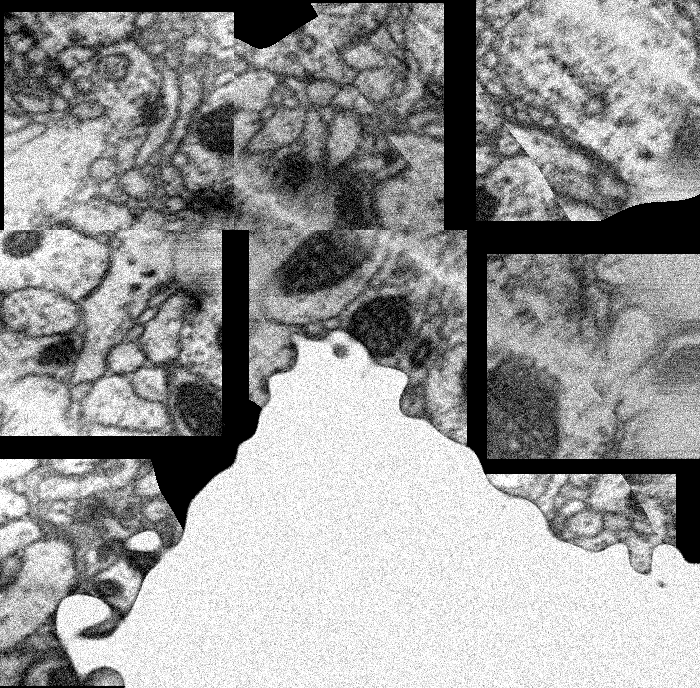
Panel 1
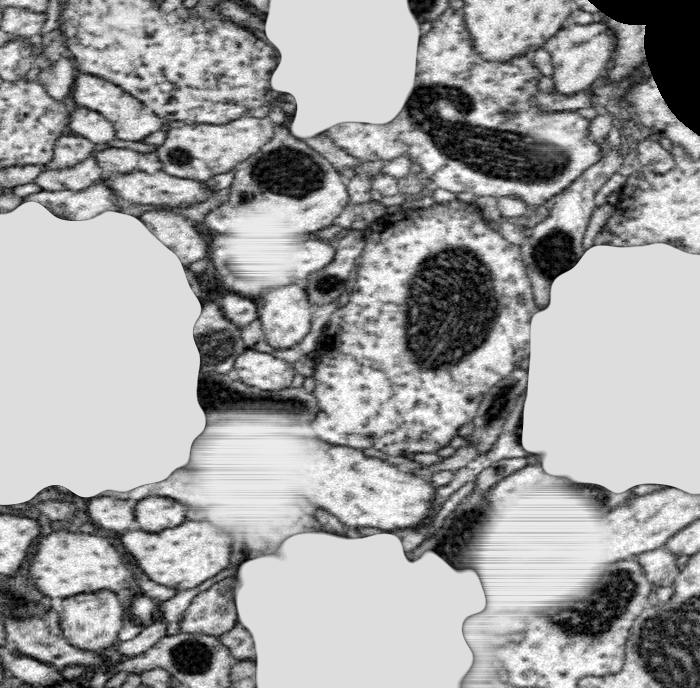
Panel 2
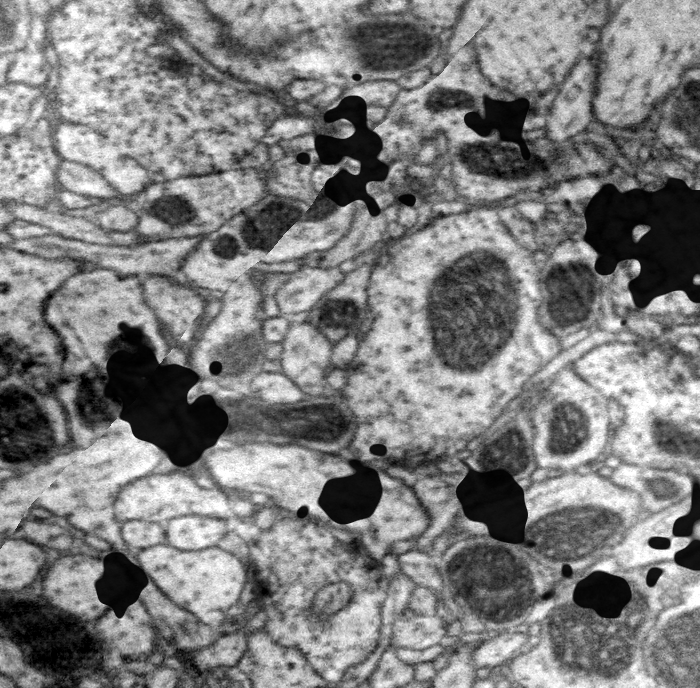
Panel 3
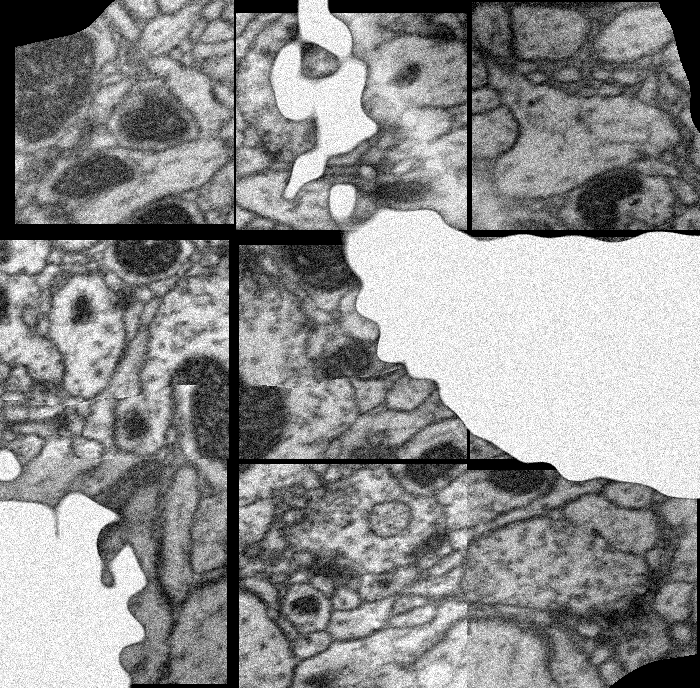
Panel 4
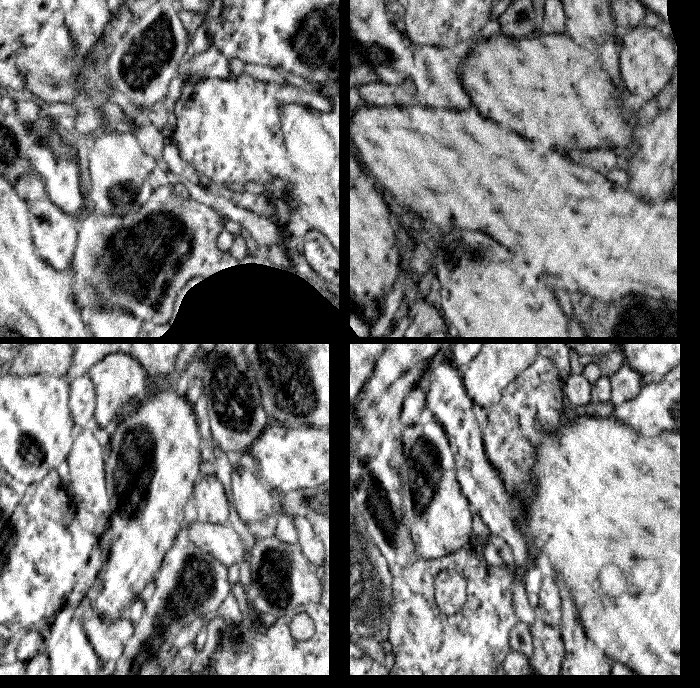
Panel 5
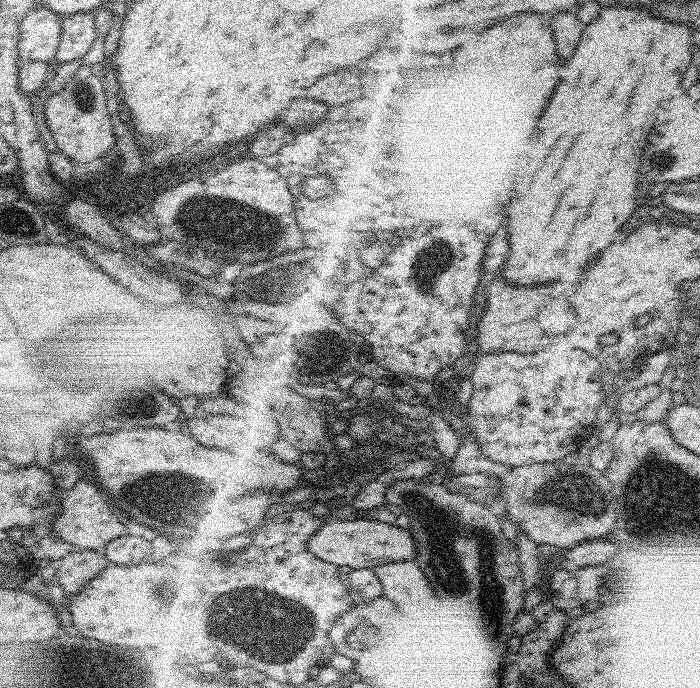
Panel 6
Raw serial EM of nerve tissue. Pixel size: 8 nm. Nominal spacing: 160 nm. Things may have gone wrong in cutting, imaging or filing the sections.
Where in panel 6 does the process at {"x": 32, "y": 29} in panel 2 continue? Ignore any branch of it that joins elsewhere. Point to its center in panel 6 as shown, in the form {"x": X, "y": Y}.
{"x": 79, "y": 33}

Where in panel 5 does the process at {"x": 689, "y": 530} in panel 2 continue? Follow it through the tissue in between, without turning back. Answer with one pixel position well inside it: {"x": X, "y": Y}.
{"x": 55, "y": 234}

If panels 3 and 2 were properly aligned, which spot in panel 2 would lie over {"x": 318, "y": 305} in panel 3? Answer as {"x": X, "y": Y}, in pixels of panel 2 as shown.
{"x": 294, "y": 285}

